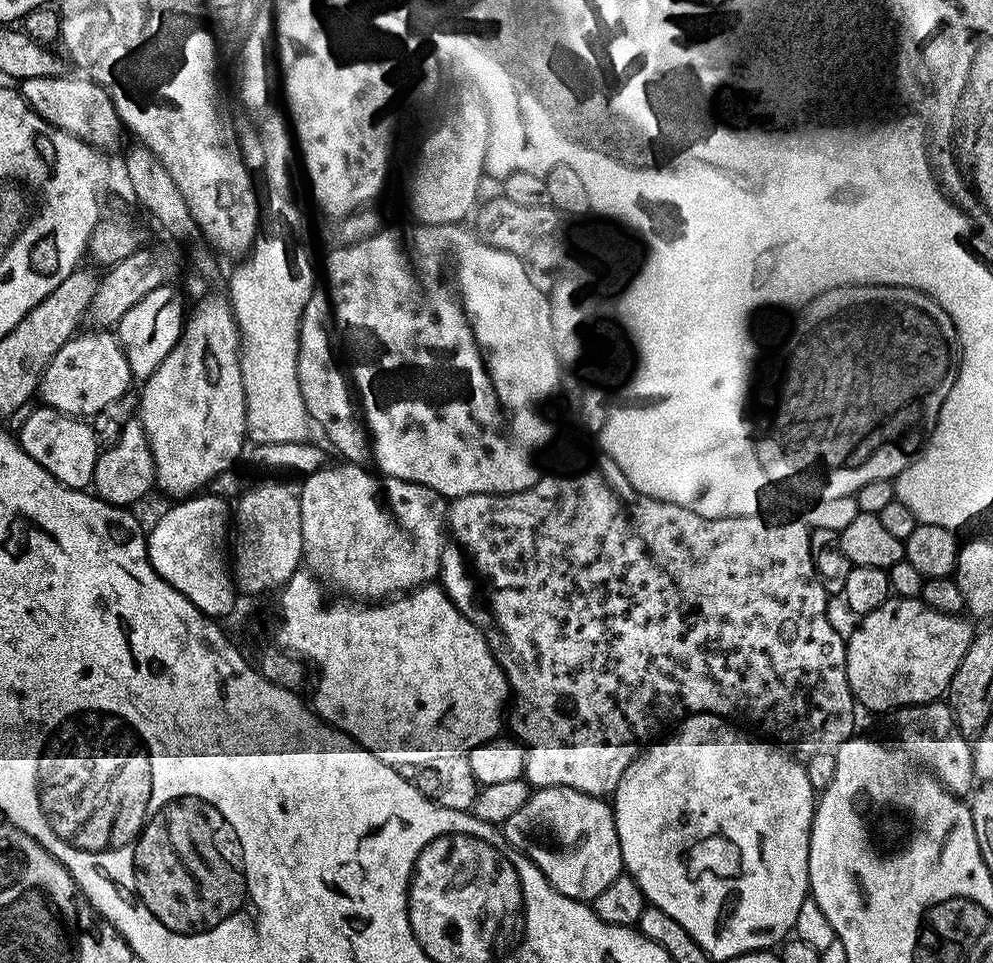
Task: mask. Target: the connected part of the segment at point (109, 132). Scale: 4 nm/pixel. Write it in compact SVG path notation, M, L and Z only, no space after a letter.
M30 78L29 80L21 80L18 84L18 91L24 101L47 124L52 124L58 130L86 142L91 148L97 150L118 147L122 125L109 89L83 78L68 79L43 80L42 78Z

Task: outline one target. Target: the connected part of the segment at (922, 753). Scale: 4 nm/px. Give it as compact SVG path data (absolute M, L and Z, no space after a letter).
M947 703L913 704L899 709L895 716L896 732L900 735L899 747L912 760L926 766L927 771L949 792L965 794L973 791L972 745L969 737L963 736L958 730L954 714Z

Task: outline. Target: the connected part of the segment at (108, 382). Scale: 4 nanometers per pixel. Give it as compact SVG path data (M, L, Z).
M97 331L88 332L85 336L83 334L73 336L62 346L62 350L58 350L58 354L54 354L54 358L40 376L38 400L43 407L53 408L66 416L95 418L104 406L129 391L128 384L133 383L132 372L126 362L124 351L120 348L119 339L111 331Z

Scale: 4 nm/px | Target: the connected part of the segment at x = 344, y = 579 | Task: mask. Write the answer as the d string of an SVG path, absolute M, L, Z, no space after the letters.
M340 462L337 468L323 468L303 477L301 484L304 485L298 488L298 497L304 543L303 563L321 585L337 588L348 595L345 597L360 602L384 602L422 588L439 577L450 507L445 497L421 484L379 475L356 462Z

